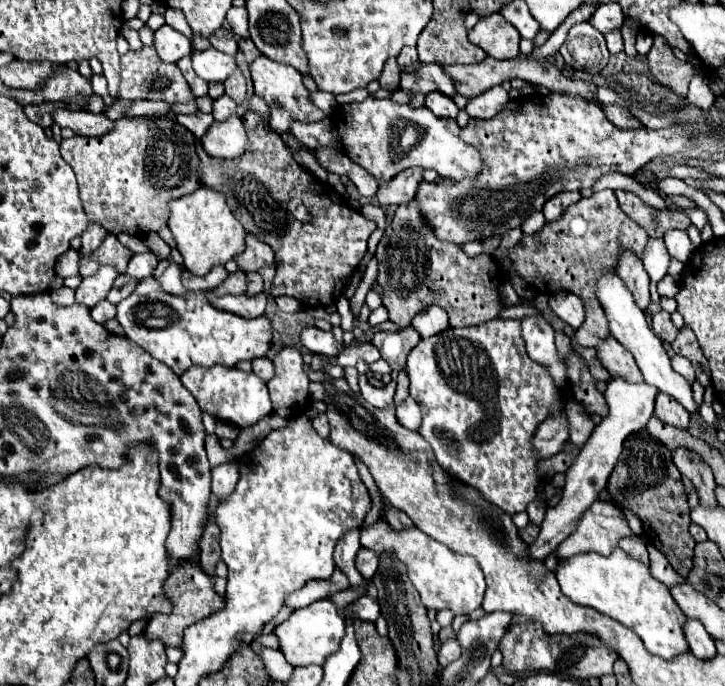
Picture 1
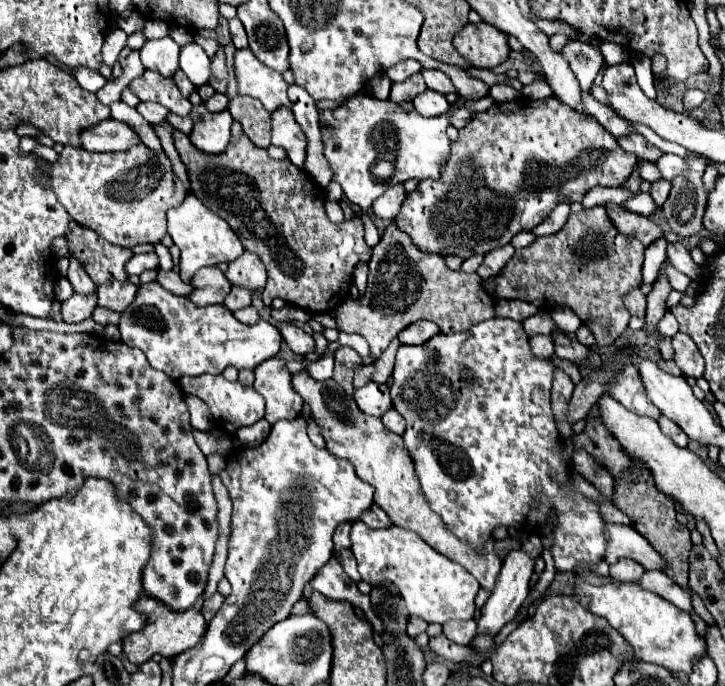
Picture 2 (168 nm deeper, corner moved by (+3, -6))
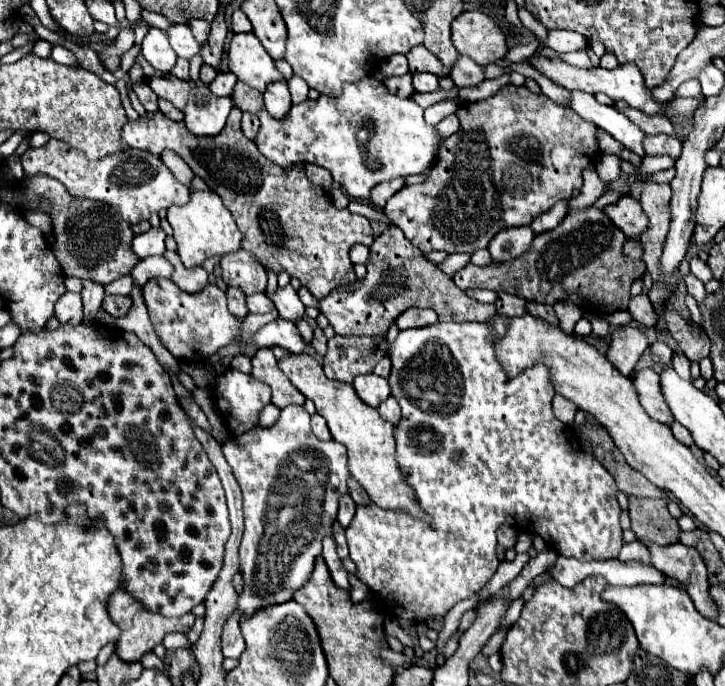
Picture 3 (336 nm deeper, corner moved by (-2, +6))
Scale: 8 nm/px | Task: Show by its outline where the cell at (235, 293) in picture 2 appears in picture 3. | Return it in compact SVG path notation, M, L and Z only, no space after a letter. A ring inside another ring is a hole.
M227 288L227 306L233 316L243 320L247 316L247 306L245 306L245 294L239 292L239 288Z

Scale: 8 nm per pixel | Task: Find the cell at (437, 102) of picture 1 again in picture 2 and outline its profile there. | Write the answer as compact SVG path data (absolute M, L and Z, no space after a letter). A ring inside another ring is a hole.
M426 90L426 92L418 94L412 102L414 102L416 112L422 116L440 116L440 114L448 112L448 108L450 108L448 100L434 90Z

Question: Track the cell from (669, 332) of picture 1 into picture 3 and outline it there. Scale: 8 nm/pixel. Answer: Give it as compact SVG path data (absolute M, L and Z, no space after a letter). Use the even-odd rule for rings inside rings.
M679 352L673 354L673 370L683 378L683 380L691 380L691 374L689 374L689 360L683 358Z

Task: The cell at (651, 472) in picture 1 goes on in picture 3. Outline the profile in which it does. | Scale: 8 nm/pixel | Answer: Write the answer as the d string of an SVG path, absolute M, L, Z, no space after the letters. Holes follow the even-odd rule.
M629 498L629 516L631 530L637 534L637 540L645 546L649 544L675 544L679 540L677 520L667 510L665 500L649 498Z

